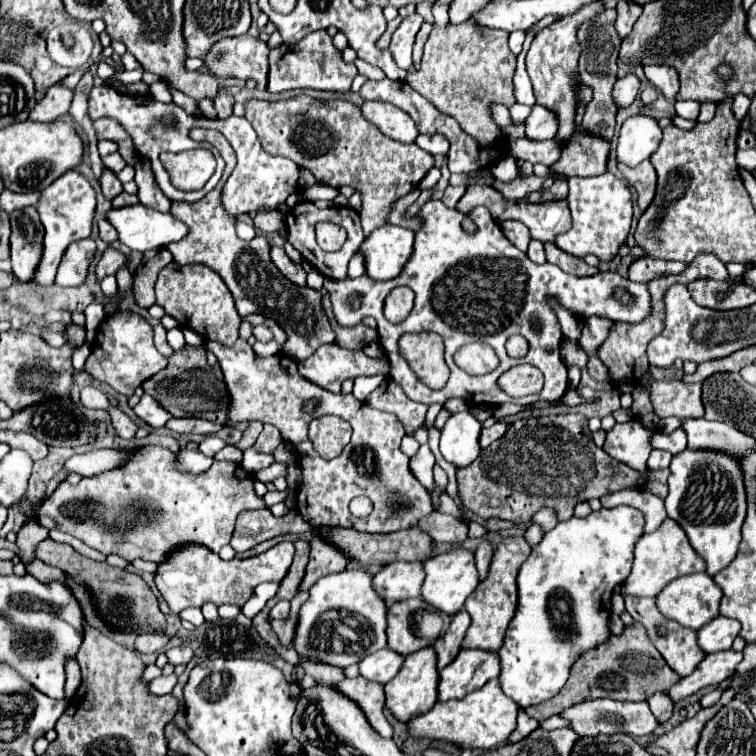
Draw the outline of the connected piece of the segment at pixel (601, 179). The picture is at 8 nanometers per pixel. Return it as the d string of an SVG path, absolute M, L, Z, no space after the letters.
M612 173L586 179L568 179L568 206L572 217L572 229L556 237L556 245L580 259L596 255L600 261L612 261L618 249L626 243L632 223L632 193L624 181Z

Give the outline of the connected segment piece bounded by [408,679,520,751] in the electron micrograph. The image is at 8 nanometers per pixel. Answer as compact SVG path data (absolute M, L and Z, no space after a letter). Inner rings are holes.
M498 679L488 681L484 687L472 691L462 699L452 701L438 701L428 713L408 721L408 731L414 737L428 737L428 739L442 739L452 745L460 745L462 749L494 749L508 741L510 733L516 729L520 705L508 699L498 683Z

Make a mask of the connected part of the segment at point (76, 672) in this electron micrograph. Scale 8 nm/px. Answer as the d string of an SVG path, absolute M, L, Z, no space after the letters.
M70 659L70 661L66 661L66 695L68 695L68 699L76 693L78 685L80 685L80 667L78 667L76 659Z

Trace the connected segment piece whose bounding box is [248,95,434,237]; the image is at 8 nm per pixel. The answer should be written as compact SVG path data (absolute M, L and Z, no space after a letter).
M298 95L286 101L248 101L248 121L252 123L264 151L272 155L282 155L298 163L300 167L306 167L312 171L318 183L330 185L330 187L342 187L350 185L362 193L362 227L364 235L368 237L376 227L386 225L386 219L392 211L392 203L398 201L400 197L408 195L420 179L434 167L434 157L426 151L422 151L416 143L412 145L402 145L398 141L392 141L390 137L382 135L370 123L358 105L344 101L344 99L332 99L332 101L318 101L306 95Z

